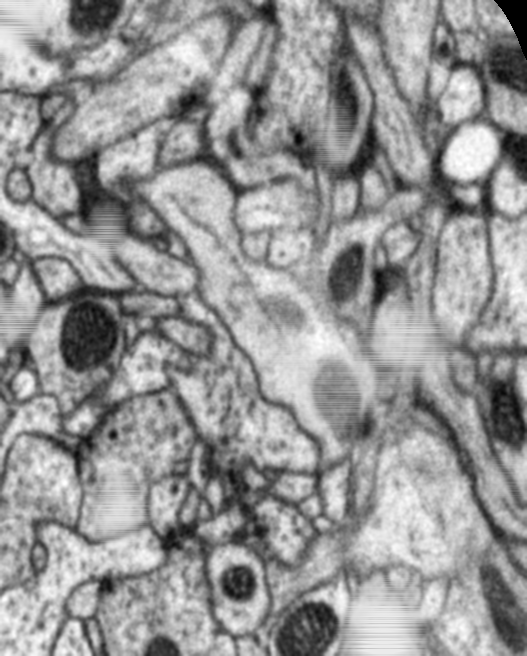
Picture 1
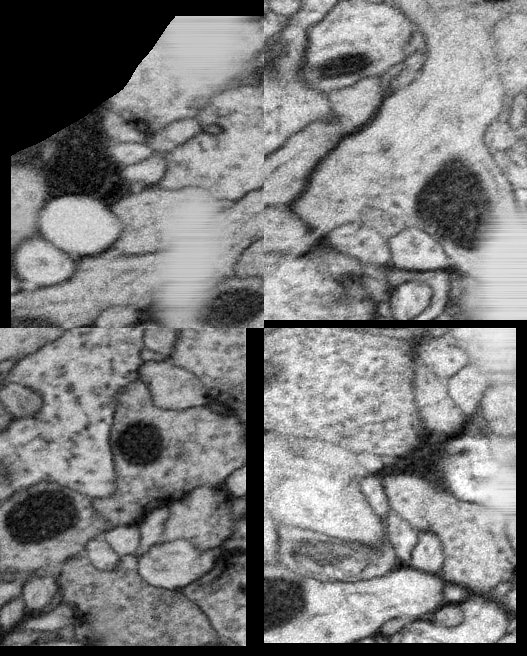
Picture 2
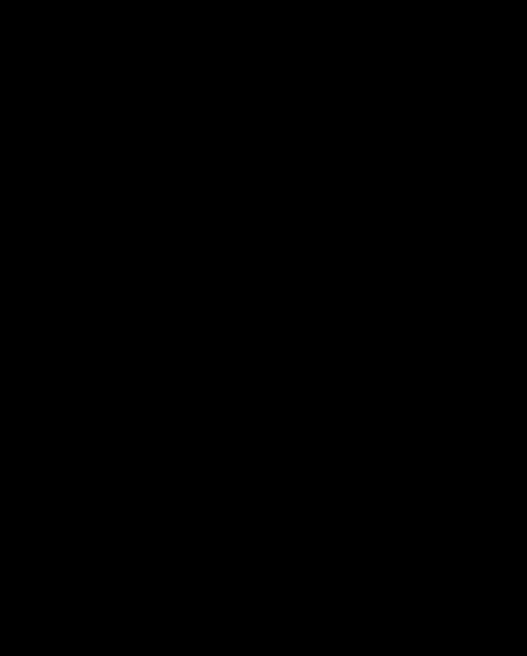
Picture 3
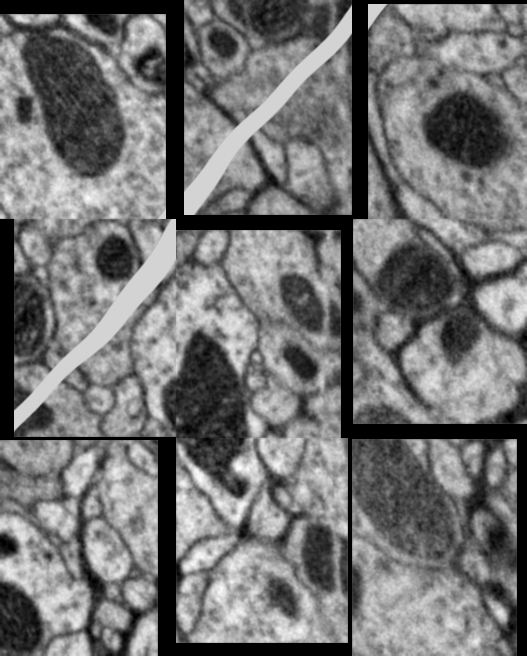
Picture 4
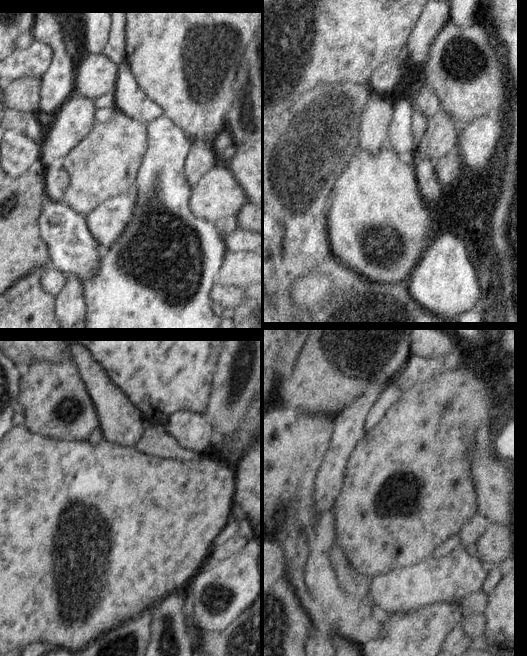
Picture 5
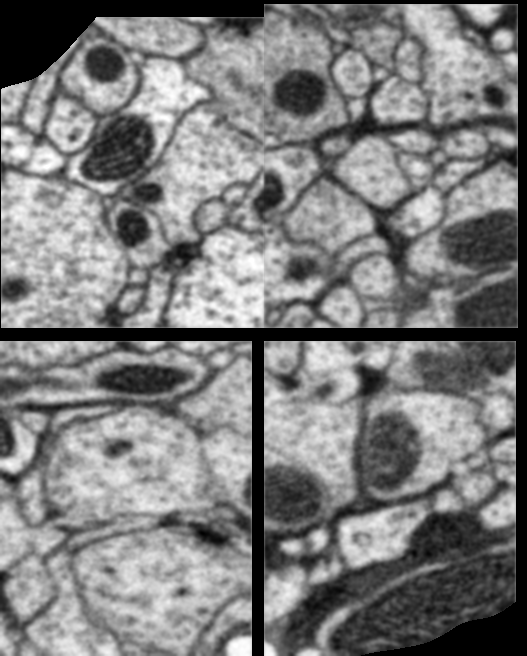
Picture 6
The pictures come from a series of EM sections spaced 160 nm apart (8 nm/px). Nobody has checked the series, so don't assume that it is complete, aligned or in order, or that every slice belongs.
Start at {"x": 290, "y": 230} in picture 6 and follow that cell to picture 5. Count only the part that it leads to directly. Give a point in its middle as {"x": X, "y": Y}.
{"x": 105, "y": 222}

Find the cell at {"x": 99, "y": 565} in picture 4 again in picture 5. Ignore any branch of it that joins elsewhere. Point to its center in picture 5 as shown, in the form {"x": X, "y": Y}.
{"x": 69, "y": 125}

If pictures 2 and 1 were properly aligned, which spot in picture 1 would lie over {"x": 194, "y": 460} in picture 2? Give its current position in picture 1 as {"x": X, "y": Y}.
{"x": 107, "y": 484}

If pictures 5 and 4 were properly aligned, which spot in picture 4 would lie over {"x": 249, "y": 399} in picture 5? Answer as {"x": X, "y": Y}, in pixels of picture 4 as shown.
{"x": 280, "y": 273}

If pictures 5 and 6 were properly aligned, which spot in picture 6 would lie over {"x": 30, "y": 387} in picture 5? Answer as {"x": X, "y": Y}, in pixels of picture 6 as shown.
{"x": 141, "y": 188}

